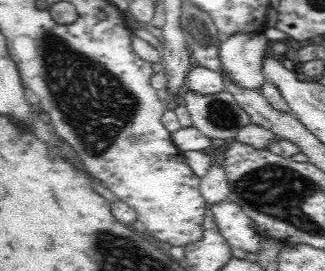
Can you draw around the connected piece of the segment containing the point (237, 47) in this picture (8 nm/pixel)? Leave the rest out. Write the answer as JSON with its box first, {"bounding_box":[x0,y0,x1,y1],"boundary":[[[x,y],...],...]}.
{"bounding_box":[219,34,271,91],"boundary":[[[260,34],[260,36],[232,36],[231,39],[221,42],[219,45],[220,74],[238,91],[260,91],[266,83],[264,75],[260,72],[261,58],[271,54],[270,46],[271,42],[264,34]]]}

